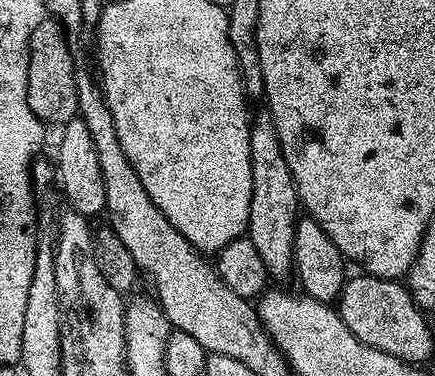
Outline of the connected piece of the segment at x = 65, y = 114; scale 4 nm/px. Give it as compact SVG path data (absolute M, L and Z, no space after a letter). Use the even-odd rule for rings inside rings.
M47 17L35 25L35 33L29 38L29 64L27 65L27 105L31 105L31 113L39 117L46 125L63 125L67 121L78 118L77 113L77 69L78 64L69 48L69 37L61 28L60 23L52 17Z

